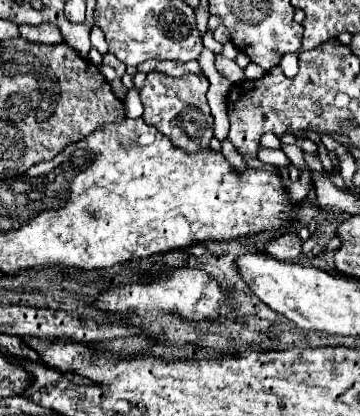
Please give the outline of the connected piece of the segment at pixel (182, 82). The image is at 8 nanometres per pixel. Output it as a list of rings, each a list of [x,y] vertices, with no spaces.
[[[148,73],[144,81],[144,89],[140,91],[140,99],[144,105],[142,119],[148,125],[154,125],[162,135],[166,135],[174,147],[184,149],[186,153],[200,153],[210,149],[210,141],[214,137],[214,117],[208,107],[206,91],[210,83],[206,77],[184,75],[184,77],[168,77],[162,73]]]

